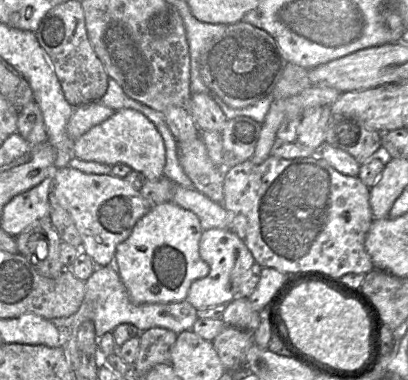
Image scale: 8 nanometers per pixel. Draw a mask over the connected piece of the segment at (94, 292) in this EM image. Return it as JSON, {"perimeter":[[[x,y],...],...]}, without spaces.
{"perimeter":[[[105,266],[96,267],[92,275],[85,281],[85,296],[77,312],[67,318],[50,321],[55,326],[59,326],[61,334],[71,333],[77,336],[79,326],[90,320],[95,325],[97,339],[100,339],[105,333],[112,332],[120,324],[132,324],[141,333],[150,328],[160,327],[172,330],[178,335],[183,331],[192,330],[197,319],[197,309],[186,300],[171,303],[134,304],[116,268]]]}

